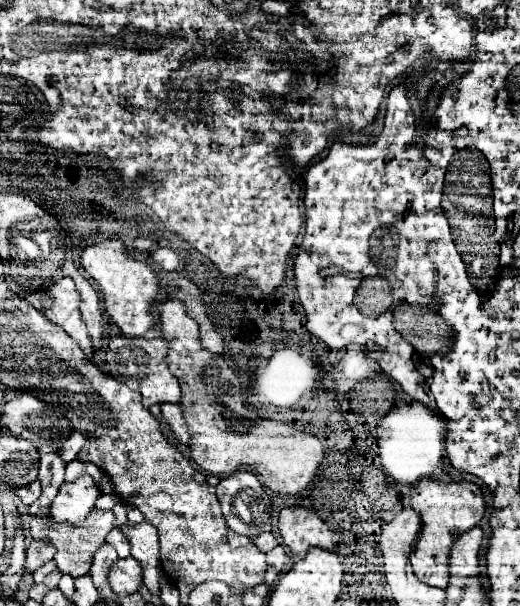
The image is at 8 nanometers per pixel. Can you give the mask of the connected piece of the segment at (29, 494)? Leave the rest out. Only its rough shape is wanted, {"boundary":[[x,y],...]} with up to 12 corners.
{"boundary":[[40,482],[18,488],[22,504],[32,504],[40,496]]}

